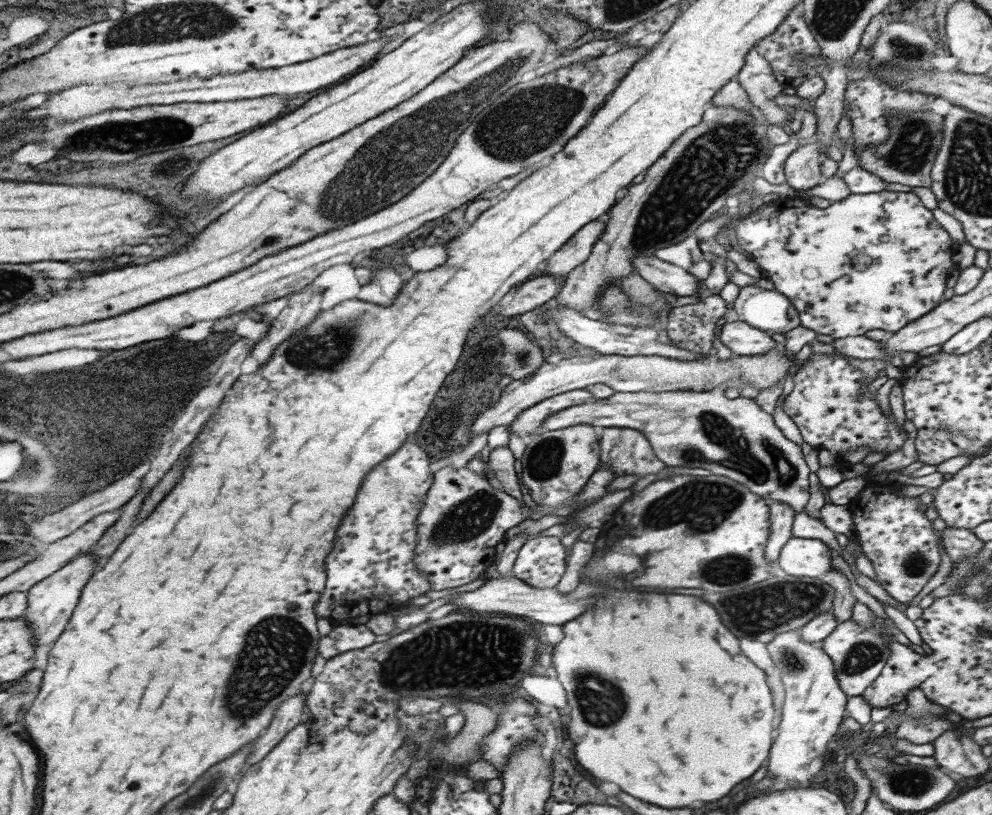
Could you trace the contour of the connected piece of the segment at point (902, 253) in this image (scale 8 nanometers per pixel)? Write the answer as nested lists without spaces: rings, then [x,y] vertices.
[[[883,190],[867,194],[849,193],[843,200],[831,203],[826,208],[816,208],[802,198],[777,198],[771,203],[758,207],[746,217],[740,218],[735,225],[735,240],[744,250],[744,254],[759,267],[761,278],[771,280],[774,290],[785,296],[798,314],[800,326],[813,330],[816,335],[827,335],[833,339],[844,336],[861,336],[869,330],[885,330],[899,332],[905,324],[918,320],[943,302],[947,277],[955,270],[952,254],[957,252],[959,245],[951,241],[947,232],[933,219],[931,211],[925,208],[918,196],[911,192],[893,192]]]

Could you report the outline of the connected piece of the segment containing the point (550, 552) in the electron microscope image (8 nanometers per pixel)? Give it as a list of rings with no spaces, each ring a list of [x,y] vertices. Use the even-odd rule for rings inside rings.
[[[555,536],[527,538],[517,551],[511,576],[533,588],[553,588],[566,567],[565,549],[559,541]]]

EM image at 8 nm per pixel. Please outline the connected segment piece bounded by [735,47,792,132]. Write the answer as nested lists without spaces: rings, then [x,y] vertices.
[[[755,47],[747,51],[743,66],[735,77],[741,89],[747,94],[749,102],[766,116],[766,122],[776,124],[788,132],[792,118],[790,110],[775,105],[772,101],[783,86],[777,83],[768,62],[755,51]]]

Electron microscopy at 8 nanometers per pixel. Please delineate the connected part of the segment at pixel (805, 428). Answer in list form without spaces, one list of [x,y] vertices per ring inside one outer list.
[[[834,350],[832,354],[815,354],[803,361],[802,366],[792,377],[793,389],[783,399],[782,410],[795,423],[804,442],[813,449],[828,450],[839,460],[851,448],[867,446],[870,452],[895,452],[901,448],[907,433],[897,426],[893,416],[885,416],[875,401],[875,379],[864,378],[861,371],[849,366],[845,356]]]

